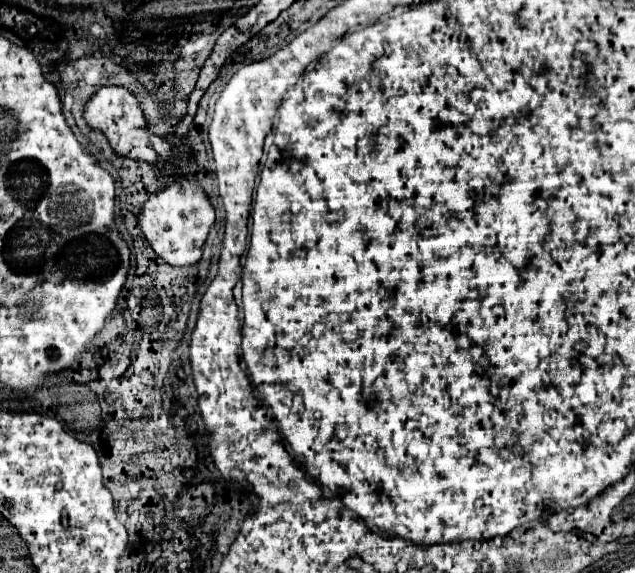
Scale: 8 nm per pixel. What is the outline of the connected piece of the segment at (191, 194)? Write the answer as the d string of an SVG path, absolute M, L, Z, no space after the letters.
M177 169L177 183L145 203L143 213L139 215L139 227L145 233L153 251L167 263L191 261L191 265L195 265L201 259L201 247L215 221L215 213L201 187L187 180L187 173L187 170Z

